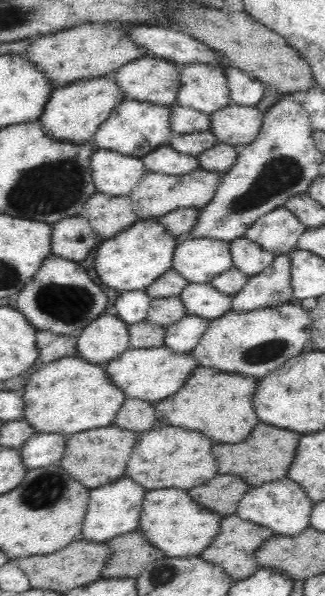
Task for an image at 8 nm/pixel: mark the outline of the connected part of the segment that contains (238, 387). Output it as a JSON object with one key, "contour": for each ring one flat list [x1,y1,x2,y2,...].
{"contour":[[200,365,192,371,188,379,190,381,186,381,186,385,178,393,154,403,154,408,170,421,170,425,206,433,214,441,220,443,246,441,252,429,260,423,252,407,258,381,250,375,223,372]]}

